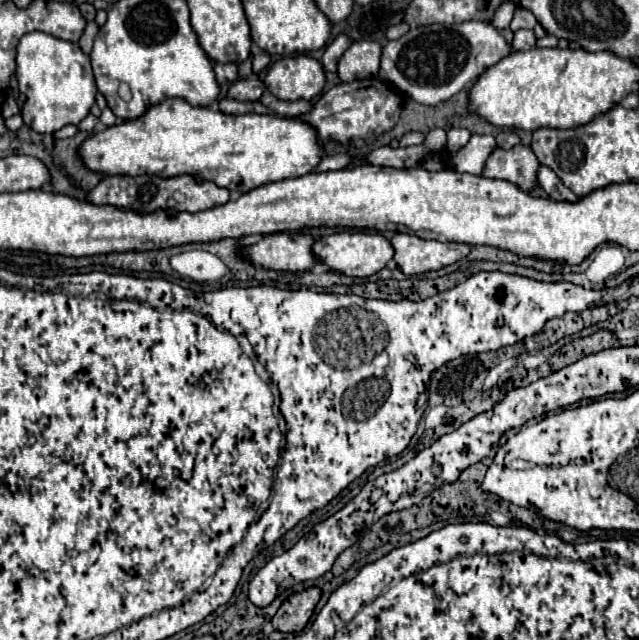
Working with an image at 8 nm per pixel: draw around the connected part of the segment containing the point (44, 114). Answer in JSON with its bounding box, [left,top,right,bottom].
[16,31,96,133]

